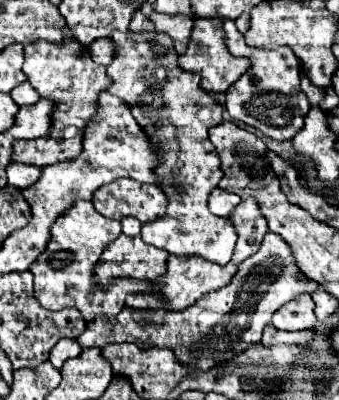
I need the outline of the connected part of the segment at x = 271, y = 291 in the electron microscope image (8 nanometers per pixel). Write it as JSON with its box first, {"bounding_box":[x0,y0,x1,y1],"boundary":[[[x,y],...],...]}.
{"bounding_box":[76,231,318,371],"boundary":[[[268,231],[264,235],[260,251],[238,265],[238,271],[232,277],[232,281],[226,287],[220,287],[218,291],[212,291],[212,293],[204,295],[192,307],[188,307],[184,311],[176,311],[176,313],[168,313],[168,311],[136,311],[136,309],[124,307],[122,313],[116,319],[96,319],[96,323],[88,323],[86,331],[76,341],[80,343],[80,347],[106,347],[110,343],[134,343],[140,349],[162,347],[162,349],[174,351],[176,361],[180,365],[192,367],[192,369],[198,369],[198,371],[210,371],[210,369],[222,365],[224,361],[234,359],[234,355],[238,355],[240,351],[246,351],[250,345],[260,343],[262,331],[270,323],[272,313],[278,307],[282,307],[284,303],[288,303],[290,299],[294,299],[296,295],[312,293],[316,287],[318,287],[316,283],[312,283],[310,279],[306,279],[300,273],[300,269],[294,265],[292,259],[286,261],[286,259],[280,257],[280,237]]]}

